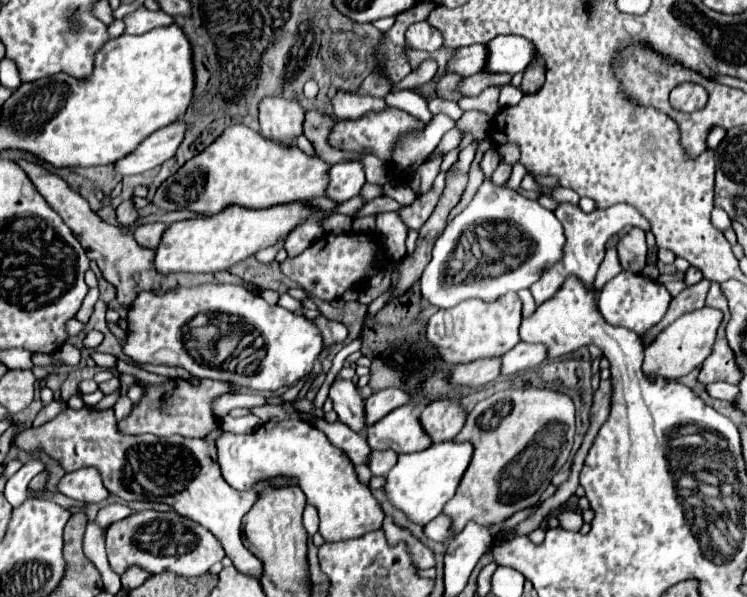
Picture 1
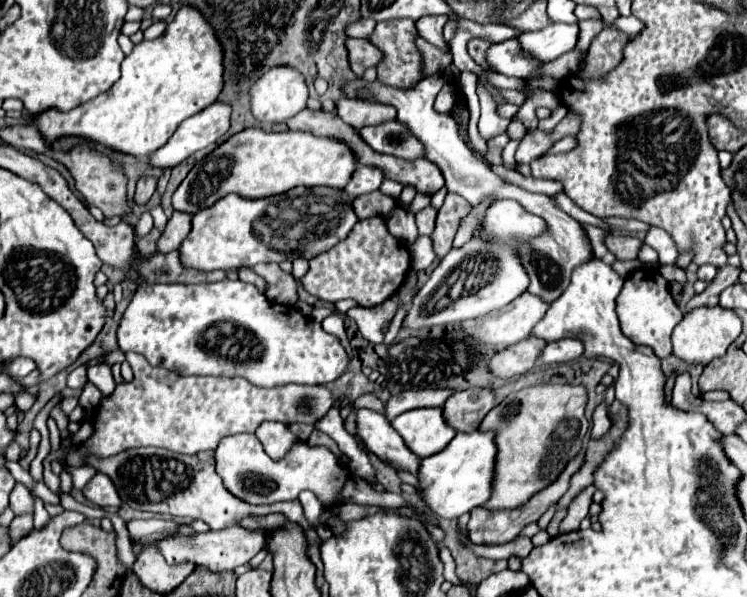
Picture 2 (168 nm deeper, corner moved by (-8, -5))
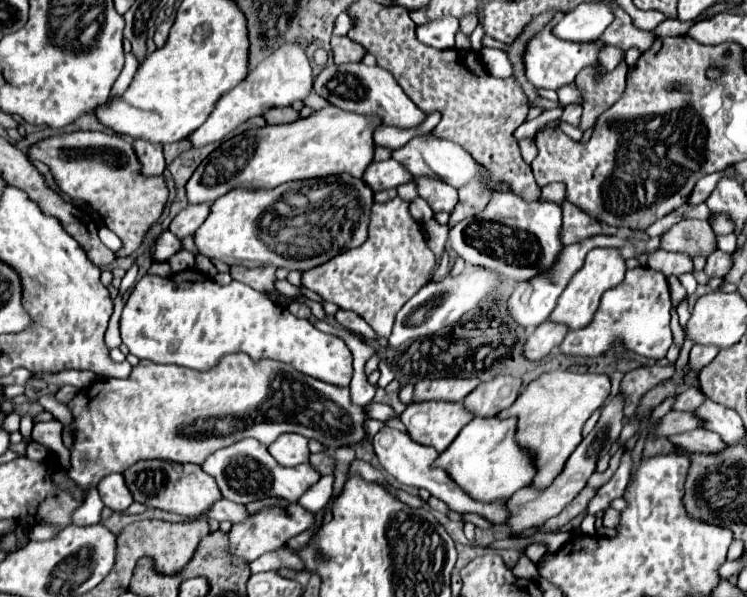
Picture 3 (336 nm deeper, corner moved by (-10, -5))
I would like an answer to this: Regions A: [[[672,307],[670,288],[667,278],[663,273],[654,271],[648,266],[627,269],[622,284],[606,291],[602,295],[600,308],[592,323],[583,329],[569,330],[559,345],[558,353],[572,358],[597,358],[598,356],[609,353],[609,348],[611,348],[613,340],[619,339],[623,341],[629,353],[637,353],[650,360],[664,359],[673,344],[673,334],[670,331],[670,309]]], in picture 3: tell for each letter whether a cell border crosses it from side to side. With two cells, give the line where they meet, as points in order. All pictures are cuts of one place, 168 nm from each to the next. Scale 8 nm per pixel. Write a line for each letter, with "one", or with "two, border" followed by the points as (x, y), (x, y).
A: one

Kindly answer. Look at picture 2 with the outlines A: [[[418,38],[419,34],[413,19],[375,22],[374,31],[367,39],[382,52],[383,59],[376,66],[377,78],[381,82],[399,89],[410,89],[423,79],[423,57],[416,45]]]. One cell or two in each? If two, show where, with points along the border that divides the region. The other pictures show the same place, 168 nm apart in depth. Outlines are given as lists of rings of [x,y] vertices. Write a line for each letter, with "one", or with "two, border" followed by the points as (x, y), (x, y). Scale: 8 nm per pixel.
A: one

